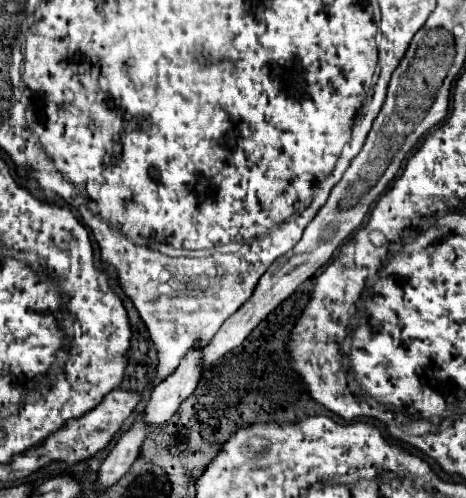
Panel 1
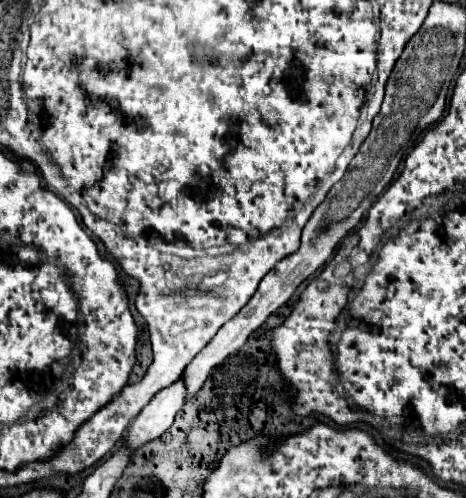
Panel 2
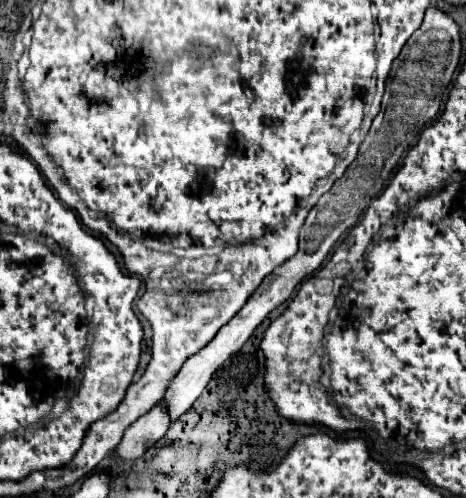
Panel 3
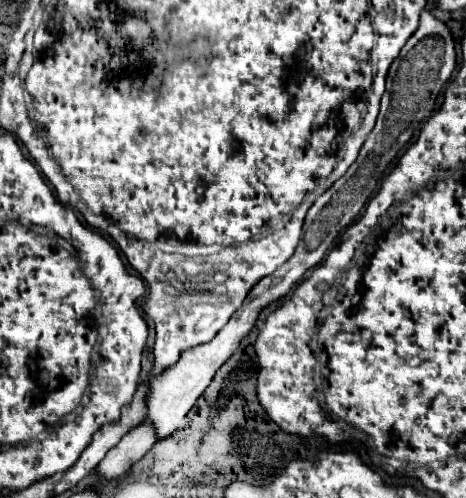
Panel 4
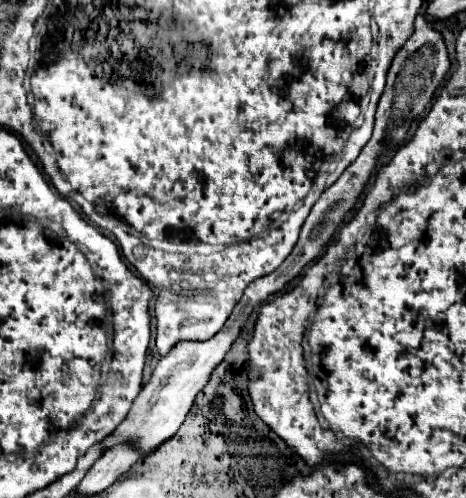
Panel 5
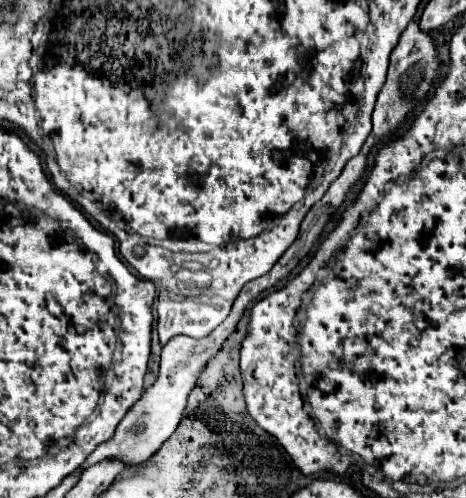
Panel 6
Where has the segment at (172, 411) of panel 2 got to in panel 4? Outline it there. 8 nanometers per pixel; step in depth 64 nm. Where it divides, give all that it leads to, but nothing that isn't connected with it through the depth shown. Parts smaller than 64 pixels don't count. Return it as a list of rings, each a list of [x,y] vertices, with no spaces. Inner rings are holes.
[[[140,424],[138,428],[132,428],[124,438],[108,450],[104,460],[96,466],[96,476],[102,480],[114,480],[130,470],[134,462],[138,462],[156,442],[156,432],[150,424]]]

